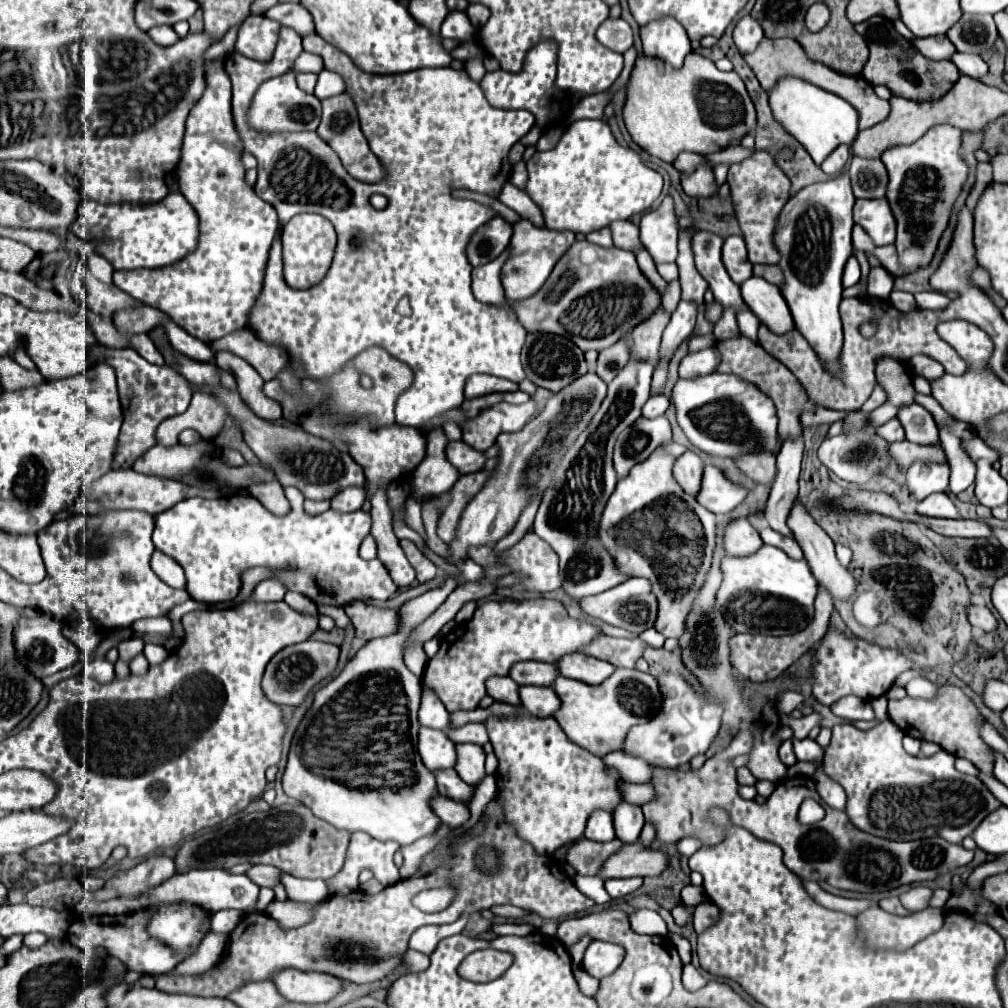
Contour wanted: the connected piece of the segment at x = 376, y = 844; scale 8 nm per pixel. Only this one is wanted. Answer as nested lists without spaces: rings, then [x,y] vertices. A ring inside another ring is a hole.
[[[354,832],[348,846],[344,868],[332,880],[328,880],[330,894],[356,890],[356,880],[362,870],[372,870],[374,878],[382,886],[392,886],[394,882],[398,882],[400,874],[392,860],[398,848],[398,844],[380,842],[364,832]]]

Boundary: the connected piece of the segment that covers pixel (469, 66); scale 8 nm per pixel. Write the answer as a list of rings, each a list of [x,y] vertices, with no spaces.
[[[480,58],[468,60],[468,62],[466,62],[466,72],[468,72],[468,76],[472,76],[472,80],[476,80],[476,82],[480,82],[480,80],[484,78],[484,74],[486,74]]]

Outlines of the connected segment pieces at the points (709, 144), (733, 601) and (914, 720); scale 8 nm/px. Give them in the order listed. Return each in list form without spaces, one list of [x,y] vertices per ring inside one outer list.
[[[696,52],[686,56],[680,70],[642,56],[630,76],[624,124],[642,150],[664,162],[674,162],[680,152],[714,154],[734,140],[742,140],[756,128],[756,110],[742,78],[734,70],[720,72],[712,60]]]
[[[762,546],[756,556],[726,556],[722,572],[724,584],[718,592],[718,604],[726,610],[730,624],[738,632],[784,636],[800,632],[812,622],[818,582],[804,558],[792,560],[776,546]]]
[[[942,684],[942,686],[938,686],[938,692],[932,700],[912,698],[912,696],[906,696],[902,700],[888,700],[888,716],[908,736],[928,740],[928,742],[936,742],[946,752],[950,752],[958,758],[970,760],[980,772],[992,774],[994,752],[980,736],[980,726],[982,726],[980,710],[962,692],[962,688],[952,686],[952,684]]]

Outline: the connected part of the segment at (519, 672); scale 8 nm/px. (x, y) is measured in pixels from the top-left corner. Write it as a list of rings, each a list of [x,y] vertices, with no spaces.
[[[520,662],[508,676],[520,686],[552,686],[558,676],[558,668],[544,662]]]

